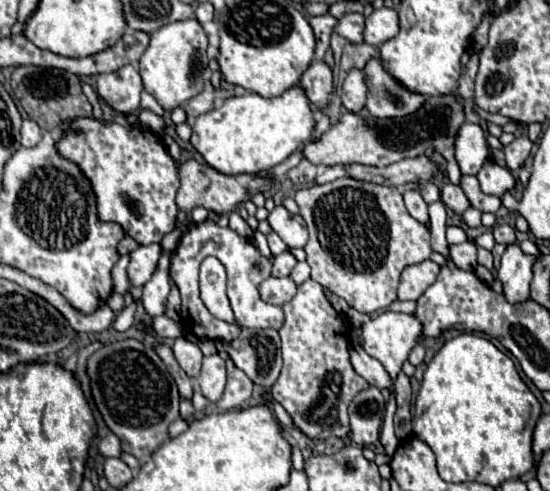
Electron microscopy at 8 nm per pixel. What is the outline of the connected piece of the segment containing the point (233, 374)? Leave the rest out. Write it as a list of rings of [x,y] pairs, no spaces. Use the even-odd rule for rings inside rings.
[[[230,358],[226,360],[226,366],[228,366],[228,382],[226,382],[220,402],[216,402],[220,412],[236,410],[236,408],[244,406],[250,400],[252,390],[254,390],[252,380],[242,370],[238,370]]]

